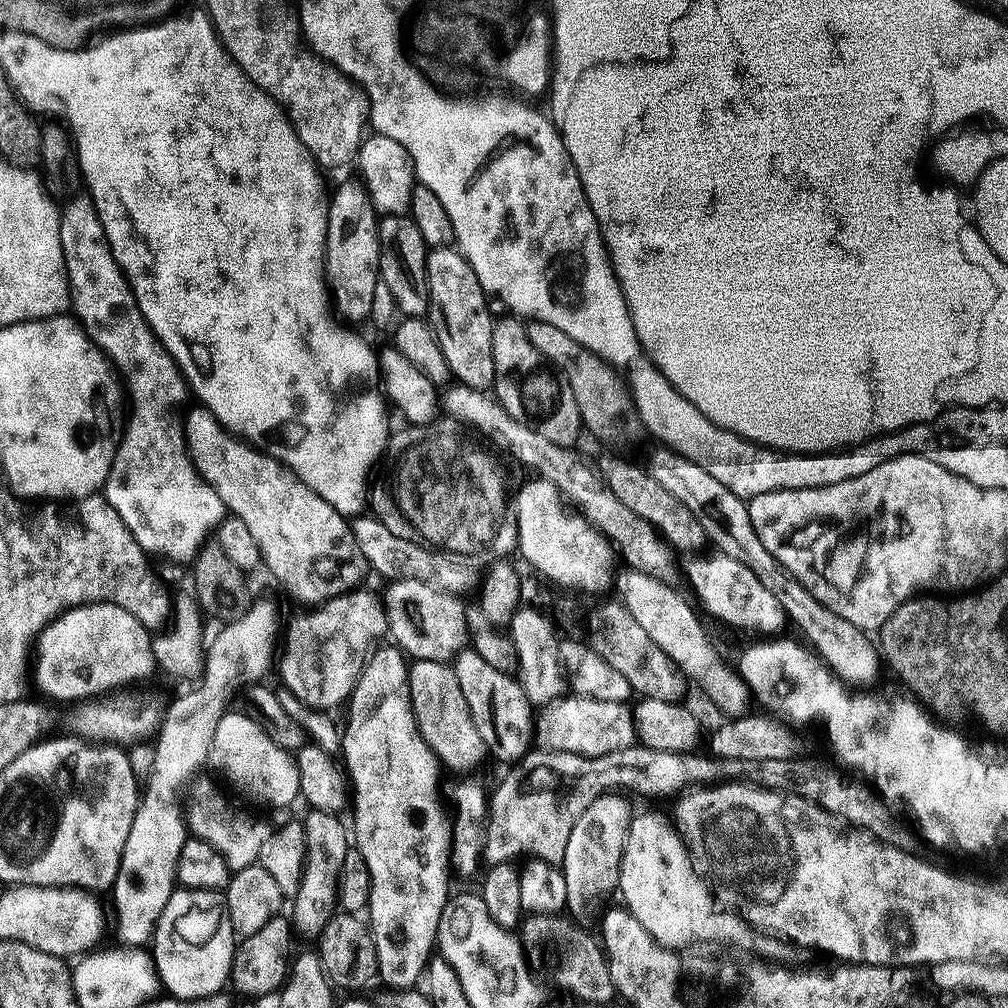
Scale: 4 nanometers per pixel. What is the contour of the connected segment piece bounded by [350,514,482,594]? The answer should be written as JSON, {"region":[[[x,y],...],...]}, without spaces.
{"region":[[[375,515],[360,516],[351,521],[353,538],[356,540],[358,550],[364,556],[365,565],[372,568],[380,576],[385,576],[385,581],[393,580],[425,580],[443,592],[464,594],[467,588],[475,589],[482,580],[482,564],[475,556],[462,554],[442,554],[422,550],[422,546],[414,546],[408,538],[398,538],[398,534],[390,534],[386,526]]]}

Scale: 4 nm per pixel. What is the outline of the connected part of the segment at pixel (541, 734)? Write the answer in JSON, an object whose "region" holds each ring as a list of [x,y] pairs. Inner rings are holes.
{"region":[[[565,694],[539,709],[534,720],[534,744],[548,754],[605,756],[614,750],[630,748],[637,743],[633,711],[627,703],[598,702],[575,694]],[[564,752],[564,753],[556,753]]]}

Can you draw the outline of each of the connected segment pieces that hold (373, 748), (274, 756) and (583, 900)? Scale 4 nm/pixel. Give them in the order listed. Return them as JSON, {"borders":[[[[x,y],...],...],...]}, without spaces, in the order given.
{"borders":[[[[377,647],[369,656],[347,701],[348,725],[342,728],[342,757],[348,767],[351,791],[356,791],[354,844],[362,858],[366,858],[366,866],[370,866],[372,885],[366,923],[372,930],[376,947],[376,971],[379,979],[384,979],[390,987],[407,990],[416,984],[419,976],[421,979],[425,975],[429,957],[438,944],[436,935],[442,910],[450,899],[448,872],[450,874],[452,829],[449,815],[447,818],[440,806],[440,792],[436,789],[442,765],[422,738],[412,713],[409,661],[399,647],[384,647]]],[[[228,710],[218,724],[212,743],[211,763],[224,771],[224,776],[240,792],[248,796],[257,796],[260,800],[269,800],[276,808],[292,804],[300,796],[298,770],[293,753],[288,752],[278,742],[273,742],[270,734],[248,715],[247,711]]],[[[604,793],[581,814],[566,846],[566,854],[560,867],[566,878],[565,907],[578,920],[586,920],[598,906],[598,900],[612,891],[621,881],[620,862],[625,840],[631,824],[632,810],[619,793]]]]}

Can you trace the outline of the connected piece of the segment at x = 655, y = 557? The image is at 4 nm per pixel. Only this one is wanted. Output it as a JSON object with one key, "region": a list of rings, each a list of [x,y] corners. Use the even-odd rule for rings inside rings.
{"region":[[[459,382],[445,387],[442,392],[442,408],[449,417],[459,420],[469,429],[477,428],[484,436],[489,436],[500,448],[505,448],[514,459],[528,468],[533,468],[535,475],[541,480],[548,480],[558,489],[565,501],[580,516],[588,521],[593,528],[601,532],[608,543],[625,561],[629,568],[636,568],[639,572],[657,573],[660,569],[661,539],[652,525],[635,516],[604,484],[603,478],[595,467],[592,468],[579,456],[579,451],[570,448],[559,448],[550,438],[536,431],[535,427],[528,428],[523,419],[511,416],[500,401],[491,395],[485,394],[481,389],[468,388]]]}

